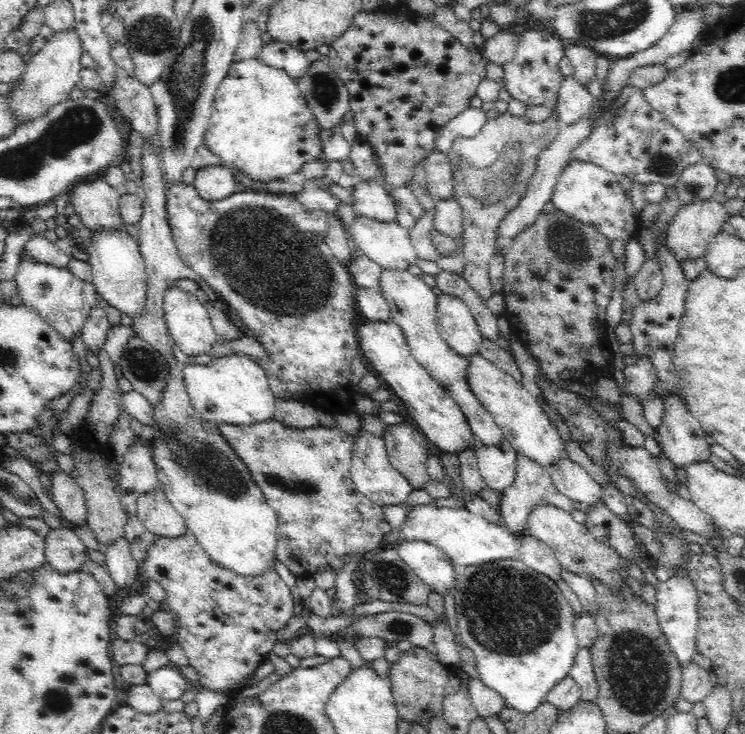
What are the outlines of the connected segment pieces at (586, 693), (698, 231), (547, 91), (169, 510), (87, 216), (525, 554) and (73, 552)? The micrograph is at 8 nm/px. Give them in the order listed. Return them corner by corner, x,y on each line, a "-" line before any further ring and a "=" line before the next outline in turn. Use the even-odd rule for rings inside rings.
579,649
576,662
570,669
569,675
581,688
581,700
596,705
598,702
598,681
595,677
593,664
591,663
591,651
=
720,198
694,201
692,204
680,207
667,229
665,246
670,251
670,255
680,264
688,258
704,256
709,240
721,232
722,224
726,222
728,217
729,214
722,207
=
526,31
519,36
515,57
503,66
504,80
502,84
507,91
519,98
526,105
544,105
553,109
552,102
559,94
563,76
559,71
558,62
565,56
565,46
548,31
=
160,488
147,492
137,500
135,514
144,529
158,539
175,539
186,534
185,520
168,502
=
102,177
72,189
69,201
76,216
92,234
98,231
122,231
125,224
119,213
121,196
104,182
=
522,533
522,546
518,558
526,565
554,582
563,579
563,568
554,553
544,543
=
60,527
51,529
45,541
46,565
60,575
78,571
88,559
86,546
74,534
74,530

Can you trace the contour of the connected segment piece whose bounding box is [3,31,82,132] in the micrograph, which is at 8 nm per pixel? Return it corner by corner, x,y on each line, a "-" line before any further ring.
74,31
54,35
36,54
31,61
24,66
22,74
18,76
12,90
3,96
4,113
14,123
14,132
21,126
25,127
30,121
40,120
46,116
51,108
70,98
70,92
74,90
79,80
80,43

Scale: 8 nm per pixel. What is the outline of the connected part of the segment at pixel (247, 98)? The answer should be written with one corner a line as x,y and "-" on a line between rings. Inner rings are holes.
234,59
216,88
213,111
203,143
221,160
222,167
230,168
233,164
251,180
268,182
299,172
303,164
316,159
322,149
319,132
297,81
286,71
274,68
262,59

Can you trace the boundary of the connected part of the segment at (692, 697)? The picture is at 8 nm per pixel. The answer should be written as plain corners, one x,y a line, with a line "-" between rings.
694,662
688,663
688,666
681,670
681,677
679,696
686,702
690,702
690,704
702,703
713,691
708,680
707,671

